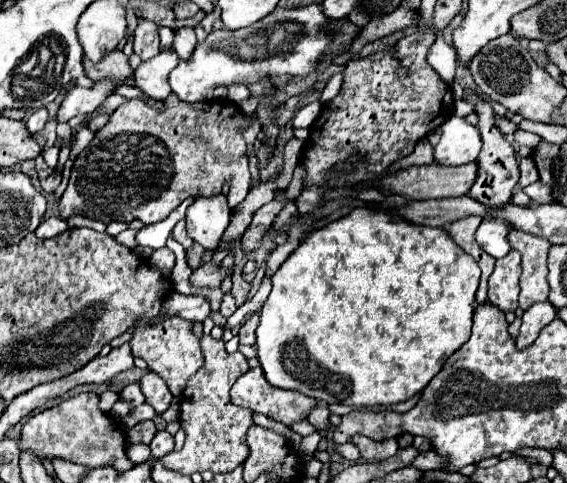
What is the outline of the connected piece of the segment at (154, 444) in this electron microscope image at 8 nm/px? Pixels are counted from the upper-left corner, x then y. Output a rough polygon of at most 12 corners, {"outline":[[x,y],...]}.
{"outline":[[157,432],[151,440],[151,456],[159,460],[173,450],[173,436]]}

